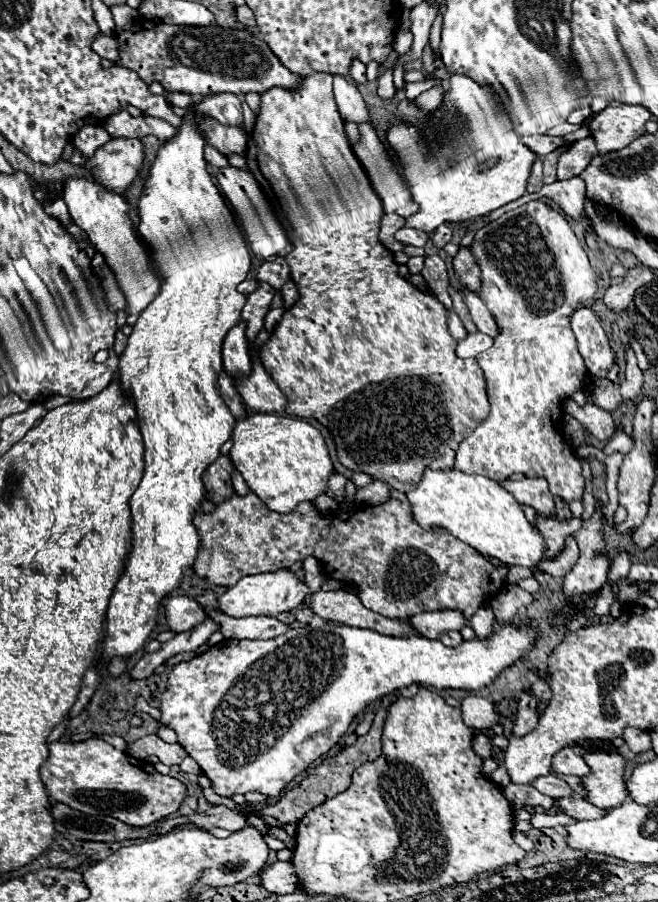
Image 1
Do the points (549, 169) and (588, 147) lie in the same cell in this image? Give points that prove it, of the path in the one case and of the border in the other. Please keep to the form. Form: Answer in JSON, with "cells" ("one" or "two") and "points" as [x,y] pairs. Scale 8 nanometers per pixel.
{"cells":"two","points":[[558,180],[557,163],[559,163],[559,157],[561,156],[561,153],[564,153],[567,150],[568,145]]}

